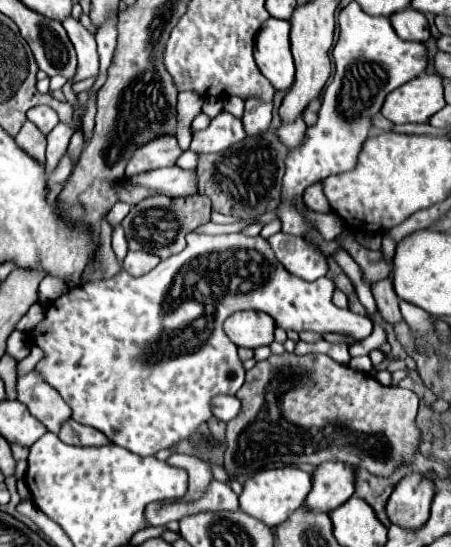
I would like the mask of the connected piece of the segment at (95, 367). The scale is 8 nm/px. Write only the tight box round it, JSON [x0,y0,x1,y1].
[33,233,373,455]

